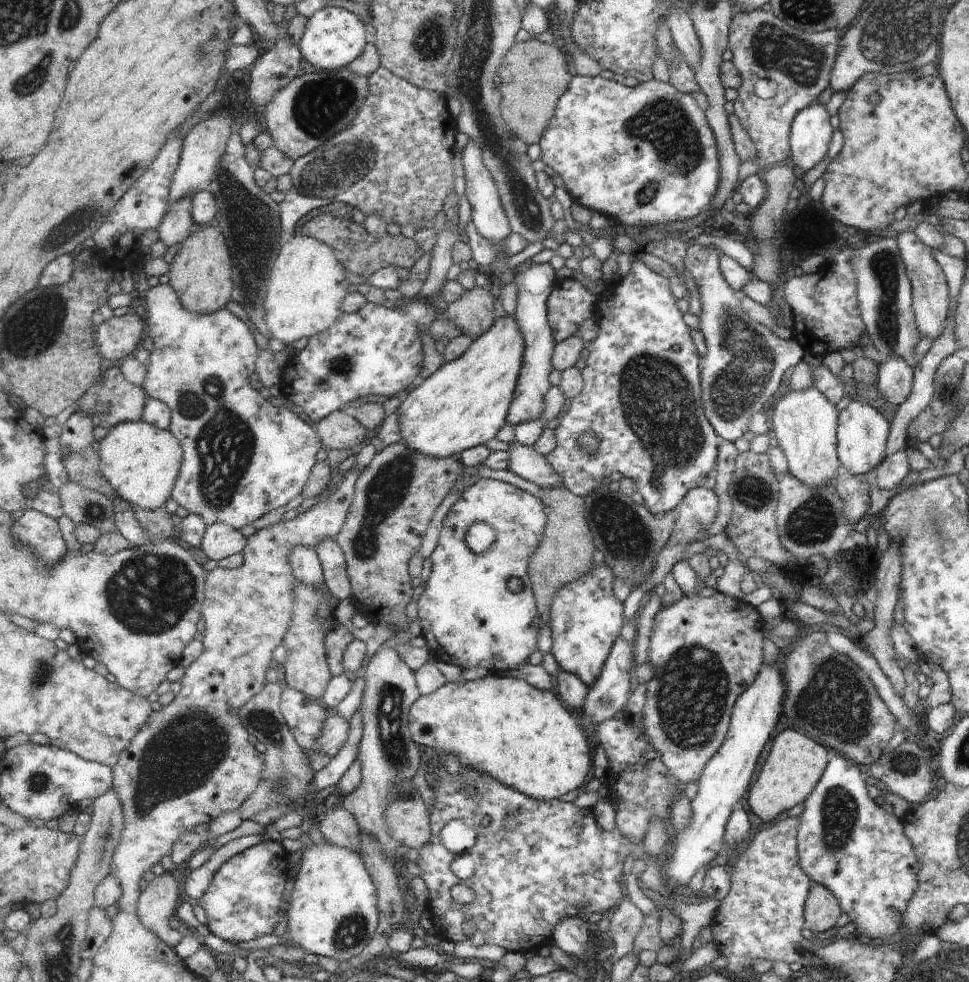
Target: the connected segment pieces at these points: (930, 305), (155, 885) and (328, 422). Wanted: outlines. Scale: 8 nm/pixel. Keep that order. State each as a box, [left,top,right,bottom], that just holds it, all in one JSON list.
[[895,231,949,341],[138,872,183,948],[315,410,367,451]]

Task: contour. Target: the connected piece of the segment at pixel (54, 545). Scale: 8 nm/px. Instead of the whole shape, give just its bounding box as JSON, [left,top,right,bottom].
[12,509,68,565]

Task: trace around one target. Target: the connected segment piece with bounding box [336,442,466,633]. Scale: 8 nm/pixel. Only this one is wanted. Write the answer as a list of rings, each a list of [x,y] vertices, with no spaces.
[[[398,442],[381,448],[371,464],[362,470],[356,484],[355,500],[336,541],[346,558],[352,584],[351,600],[356,612],[366,616],[370,623],[393,624],[394,630],[402,633],[409,627],[410,621],[405,615],[407,604],[413,596],[409,561],[419,553],[419,548],[423,546],[423,536],[432,525],[431,520],[437,508],[443,504],[447,494],[454,490],[465,467],[459,456],[435,458],[414,450],[405,442]]]

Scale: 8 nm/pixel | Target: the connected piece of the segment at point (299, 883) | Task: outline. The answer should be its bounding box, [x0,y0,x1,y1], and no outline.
[281,838,380,965]

